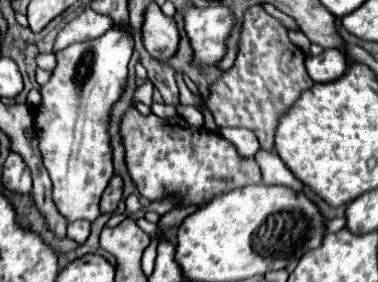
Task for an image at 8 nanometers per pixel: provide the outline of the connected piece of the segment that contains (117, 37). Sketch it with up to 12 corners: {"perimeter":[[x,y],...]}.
{"perimeter":[[129,26],[57,52],[35,132],[53,200],[95,220]]}

